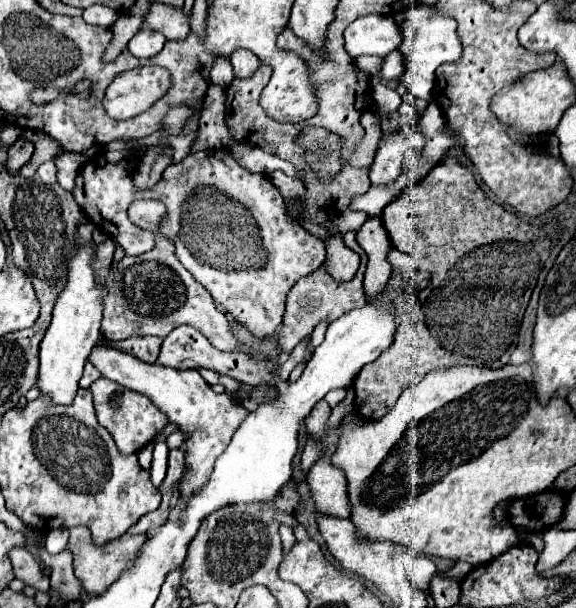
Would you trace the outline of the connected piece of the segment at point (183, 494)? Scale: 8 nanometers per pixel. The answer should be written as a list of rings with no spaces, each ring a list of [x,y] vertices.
[[[100,344],[94,346],[94,352],[88,356],[88,360],[100,370],[104,378],[114,380],[126,386],[128,390],[148,396],[154,402],[154,406],[166,414],[168,422],[178,426],[178,432],[186,436],[182,444],[182,450],[186,456],[186,472],[182,474],[182,480],[178,486],[180,502],[186,506],[186,500],[190,500],[194,492],[206,486],[206,480],[210,478],[210,472],[214,470],[216,458],[228,448],[234,432],[238,430],[238,426],[242,424],[242,420],[246,420],[250,412],[240,402],[234,402],[226,392],[222,394],[212,392],[198,370],[174,370],[158,362],[148,364],[128,352],[104,348]]]

